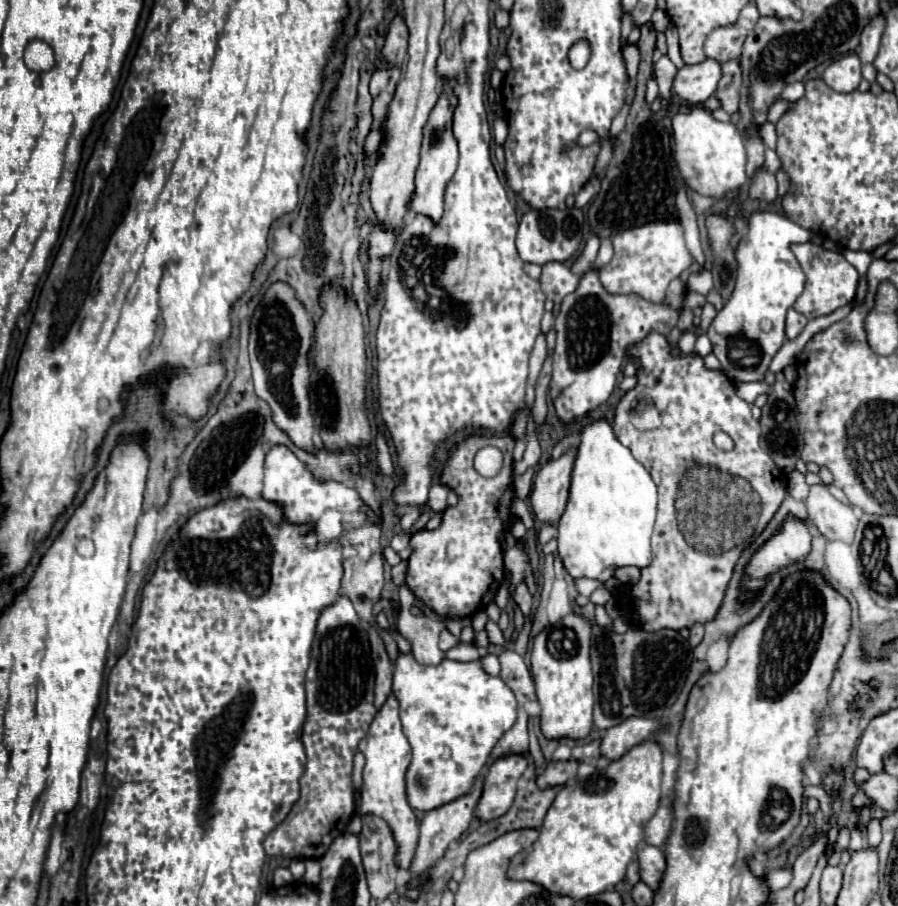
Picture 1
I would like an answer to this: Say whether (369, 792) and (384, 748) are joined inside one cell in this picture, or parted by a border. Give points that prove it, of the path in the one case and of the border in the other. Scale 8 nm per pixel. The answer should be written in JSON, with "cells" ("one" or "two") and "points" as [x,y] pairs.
{"cells":"one","points":[[378,771]]}

